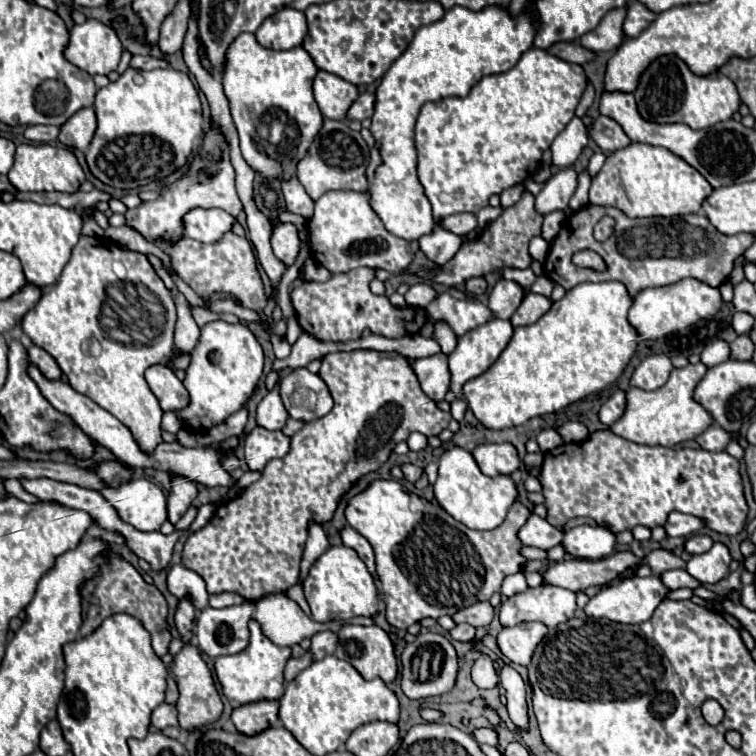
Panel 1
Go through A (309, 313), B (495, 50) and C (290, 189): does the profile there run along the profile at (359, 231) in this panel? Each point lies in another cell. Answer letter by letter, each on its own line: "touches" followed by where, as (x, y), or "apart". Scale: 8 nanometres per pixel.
A: touches (354, 268)
B: touches (384, 224)
C: touches (312, 212)

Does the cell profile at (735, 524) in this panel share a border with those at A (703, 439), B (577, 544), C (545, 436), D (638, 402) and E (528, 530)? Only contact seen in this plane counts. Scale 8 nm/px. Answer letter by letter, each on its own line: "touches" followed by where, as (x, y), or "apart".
A: touches (711, 451)
B: touches (607, 528)
C: touches (554, 448)
D: touches (635, 442)
E: touches (553, 524)

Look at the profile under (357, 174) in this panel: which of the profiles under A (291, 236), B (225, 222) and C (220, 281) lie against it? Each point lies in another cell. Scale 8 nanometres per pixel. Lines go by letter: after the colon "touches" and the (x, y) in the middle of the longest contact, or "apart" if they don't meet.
A: apart
B: apart
C: apart

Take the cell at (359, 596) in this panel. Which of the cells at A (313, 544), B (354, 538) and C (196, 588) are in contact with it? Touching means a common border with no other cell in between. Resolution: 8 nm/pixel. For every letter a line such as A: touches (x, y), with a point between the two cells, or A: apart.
A: touches (313, 562)
B: touches (361, 560)
C: apart

